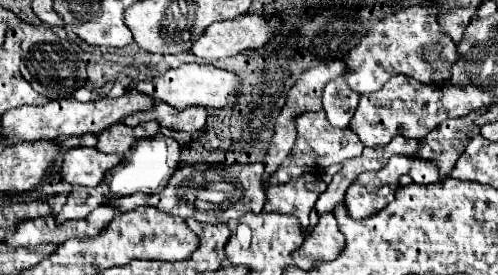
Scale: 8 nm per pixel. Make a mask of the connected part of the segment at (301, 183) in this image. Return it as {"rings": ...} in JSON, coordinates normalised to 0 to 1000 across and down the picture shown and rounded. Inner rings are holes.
{"rings":[[[608,633],[580,655],[576,669],[556,669],[536,691],[536,756],[548,771],[584,778],[604,807],[604,844],[620,829],[620,778],[633,727],[653,698],[657,669],[637,633]]]}

